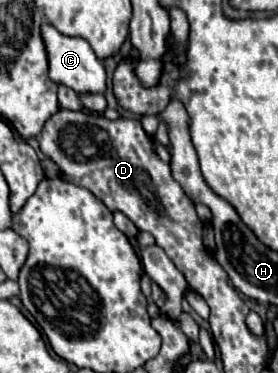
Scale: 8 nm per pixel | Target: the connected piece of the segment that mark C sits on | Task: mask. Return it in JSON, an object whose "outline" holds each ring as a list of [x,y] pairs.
{"outline":[[[42,22],[42,42],[48,52],[48,64],[50,64],[50,78],[54,82],[66,84],[68,88],[80,92],[98,92],[102,94],[106,90],[106,72],[102,66],[102,60],[94,54],[94,50],[88,46],[84,38],[78,36],[64,36],[60,34],[50,22]]]}

